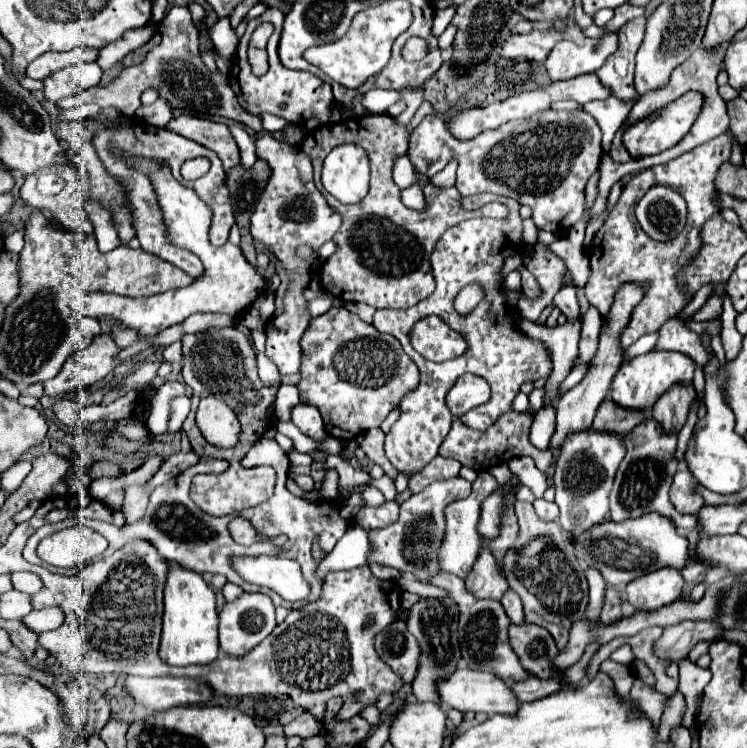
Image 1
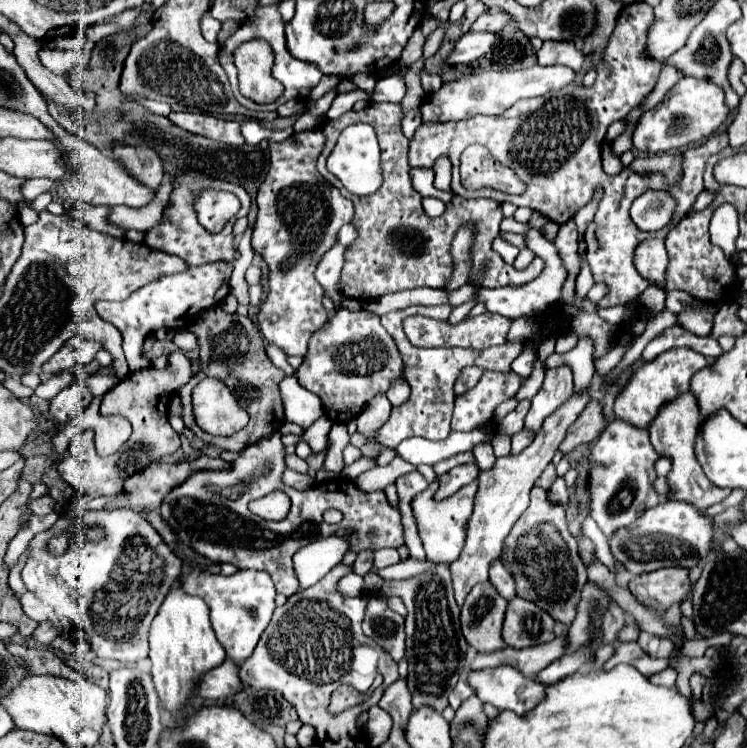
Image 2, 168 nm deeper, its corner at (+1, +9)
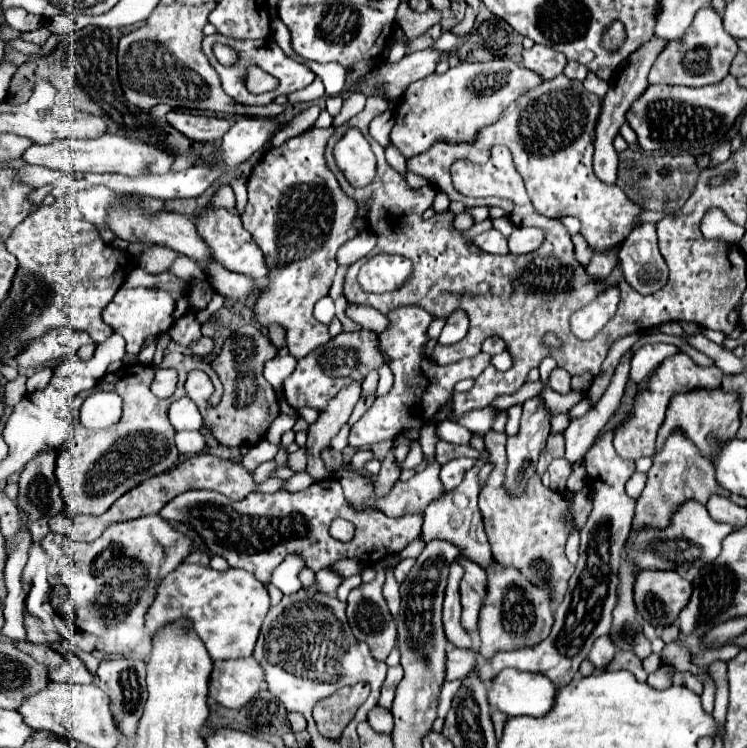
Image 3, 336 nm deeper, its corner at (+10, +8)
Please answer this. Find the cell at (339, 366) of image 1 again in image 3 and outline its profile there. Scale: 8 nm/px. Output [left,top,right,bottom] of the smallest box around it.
[284,331,384,411]

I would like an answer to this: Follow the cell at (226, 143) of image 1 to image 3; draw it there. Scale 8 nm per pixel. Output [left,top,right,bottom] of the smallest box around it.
[166,113,230,141]

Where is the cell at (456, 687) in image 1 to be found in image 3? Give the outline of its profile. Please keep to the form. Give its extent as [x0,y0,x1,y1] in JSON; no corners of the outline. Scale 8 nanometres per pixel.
[488,669,556,717]

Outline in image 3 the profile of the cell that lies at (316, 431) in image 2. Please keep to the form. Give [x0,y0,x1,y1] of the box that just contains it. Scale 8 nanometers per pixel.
[288,447,308,471]

